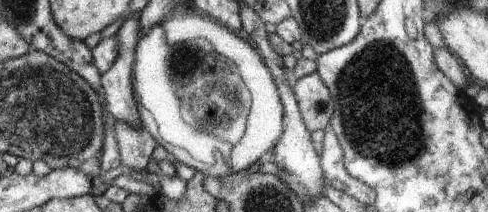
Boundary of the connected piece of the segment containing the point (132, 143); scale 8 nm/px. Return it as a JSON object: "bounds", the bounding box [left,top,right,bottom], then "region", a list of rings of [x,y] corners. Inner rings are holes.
{"bounds":[114,120,158,172],"region":[[[116,120],[114,127],[125,172],[132,169],[140,172],[146,170],[158,142],[144,126],[135,128],[132,124]]]}

